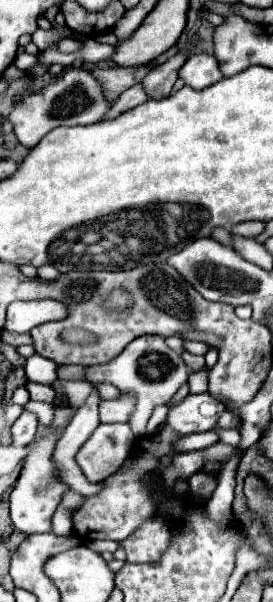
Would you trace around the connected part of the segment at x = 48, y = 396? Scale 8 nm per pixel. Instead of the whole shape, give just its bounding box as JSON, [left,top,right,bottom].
[26,383,54,401]

